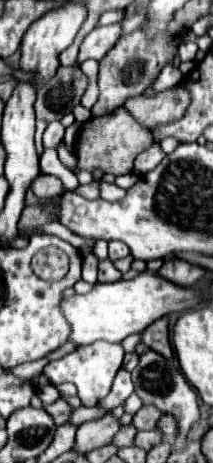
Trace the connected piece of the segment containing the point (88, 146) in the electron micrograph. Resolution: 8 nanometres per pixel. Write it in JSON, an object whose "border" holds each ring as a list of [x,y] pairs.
{"border":[[[116,108],[114,112],[98,118],[90,118],[82,124],[76,144],[74,144],[74,156],[76,156],[76,168],[80,170],[102,170],[104,174],[130,174],[134,168],[134,158],[144,152],[152,144],[152,136],[146,128],[142,128],[126,108]]]}

